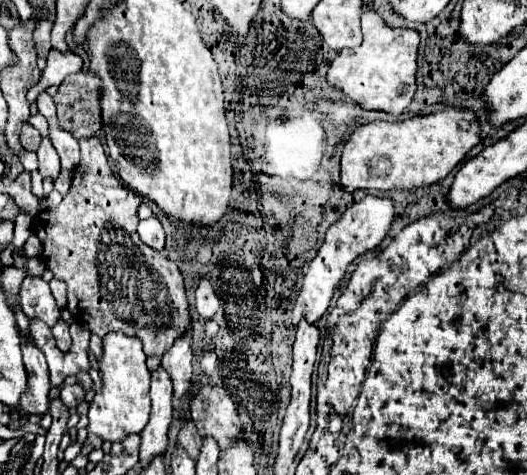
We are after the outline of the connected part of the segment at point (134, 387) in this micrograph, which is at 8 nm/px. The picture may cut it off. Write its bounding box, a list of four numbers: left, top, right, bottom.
[88,332,150,442]

